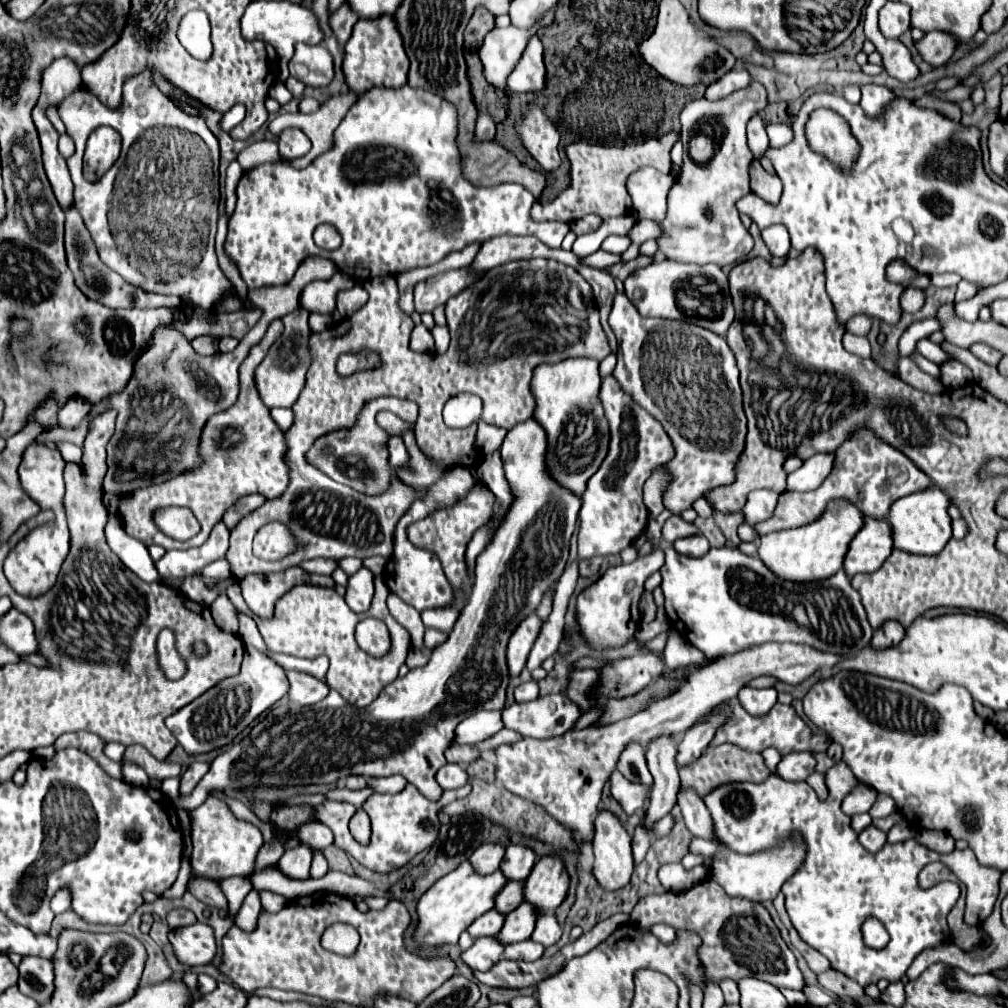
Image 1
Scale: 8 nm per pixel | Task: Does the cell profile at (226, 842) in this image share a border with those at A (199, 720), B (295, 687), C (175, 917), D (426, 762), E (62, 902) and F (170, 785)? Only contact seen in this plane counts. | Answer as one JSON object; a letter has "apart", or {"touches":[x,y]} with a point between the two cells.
{"A":"apart","B":"apart","C":"apart","D":{"touches":[202,802]},"E":"apart","F":"apart"}

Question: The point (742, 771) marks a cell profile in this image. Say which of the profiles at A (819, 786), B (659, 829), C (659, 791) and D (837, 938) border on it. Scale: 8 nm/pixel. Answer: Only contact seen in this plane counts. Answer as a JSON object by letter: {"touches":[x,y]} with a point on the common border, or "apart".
{"A":"apart","B":"apart","C":{"touches":[679,779]},"D":{"touches":[737,782]}}

